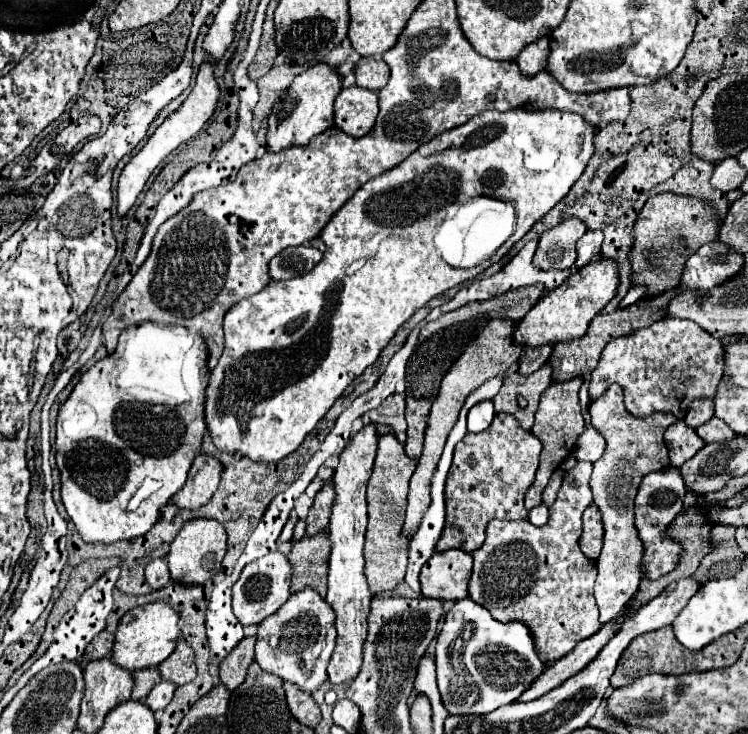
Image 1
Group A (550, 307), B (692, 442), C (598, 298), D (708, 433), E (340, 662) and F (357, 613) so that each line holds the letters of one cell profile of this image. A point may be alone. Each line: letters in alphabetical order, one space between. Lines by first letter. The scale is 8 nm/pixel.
A C
B
D
E F

